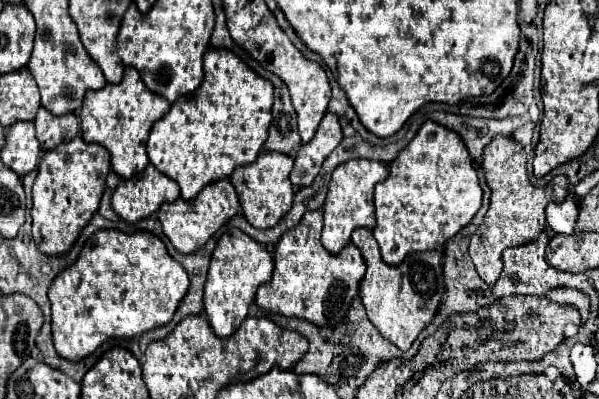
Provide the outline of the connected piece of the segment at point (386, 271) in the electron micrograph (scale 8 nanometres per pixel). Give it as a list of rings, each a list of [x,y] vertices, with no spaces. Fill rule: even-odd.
[[[355,229],[351,235],[351,243],[361,251],[367,263],[367,273],[361,281],[359,295],[367,309],[369,321],[379,329],[385,339],[389,339],[401,351],[407,351],[417,335],[433,321],[443,301],[445,283],[441,255],[437,251],[411,253],[401,265],[393,267],[381,259],[379,245],[371,229]]]

